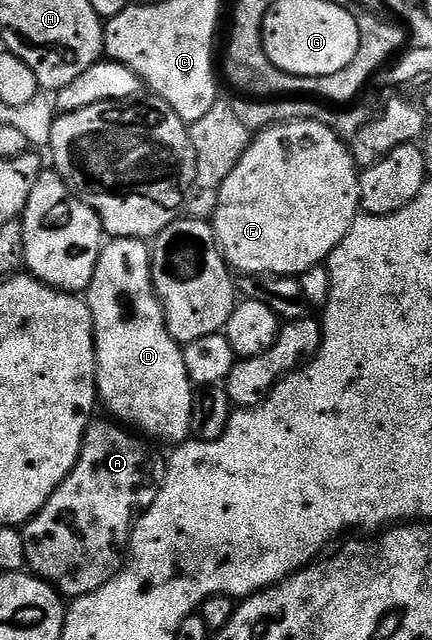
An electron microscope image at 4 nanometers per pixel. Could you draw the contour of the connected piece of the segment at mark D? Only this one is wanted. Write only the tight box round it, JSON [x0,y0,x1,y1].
[84,239,196,444]

